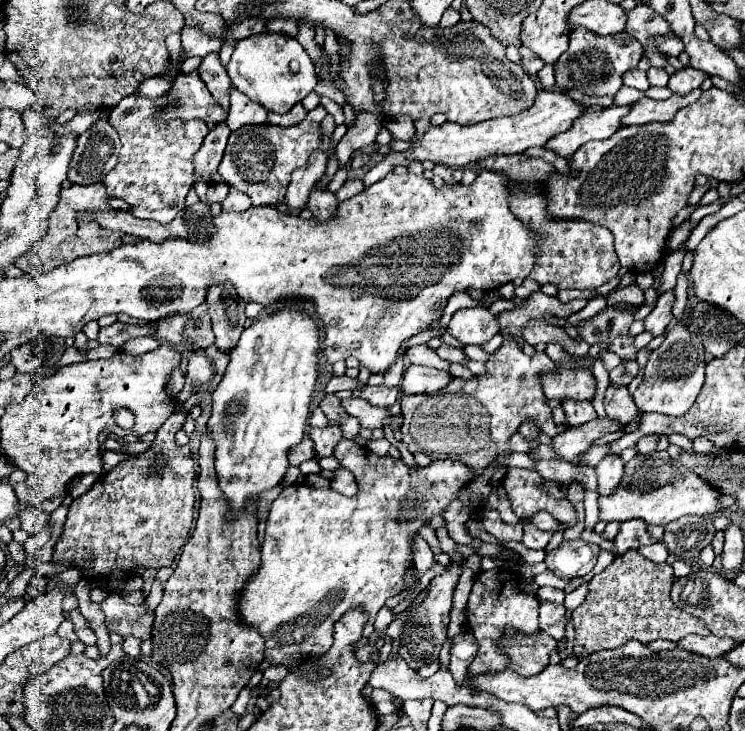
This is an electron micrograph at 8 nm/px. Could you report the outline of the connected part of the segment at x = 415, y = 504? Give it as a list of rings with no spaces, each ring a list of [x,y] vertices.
[[[345,438],[337,444],[335,458],[341,462],[343,468],[353,472],[353,476],[357,480],[357,486],[359,486],[357,496],[347,498],[347,496],[343,496],[343,494],[339,494],[339,492],[335,492],[331,488],[313,488],[313,486],[307,486],[307,484],[293,484],[293,486],[283,488],[279,498],[271,504],[271,512],[269,512],[269,518],[267,518],[265,538],[263,538],[263,546],[261,546],[261,568],[253,574],[253,578],[249,578],[247,586],[239,594],[237,614],[241,618],[241,624],[245,624],[249,628],[255,628],[263,636],[263,640],[265,640],[265,660],[269,664],[273,664],[273,666],[289,668],[289,672],[297,672],[303,664],[317,662],[333,646],[333,626],[347,610],[359,608],[359,610],[363,610],[367,614],[367,622],[365,622],[365,628],[363,628],[363,640],[361,642],[365,644],[369,640],[369,634],[373,632],[375,614],[383,608],[387,598],[391,598],[391,596],[395,596],[395,594],[399,594],[403,590],[403,578],[405,578],[405,574],[407,574],[407,570],[411,566],[411,560],[413,560],[413,534],[417,534],[419,526],[427,524],[433,514],[443,514],[443,510],[449,506],[449,502],[457,498],[459,488],[469,482],[469,468],[465,468],[463,464],[453,464],[453,460],[439,460],[439,462],[429,464],[427,468],[409,470],[401,460],[393,460],[391,456],[379,458],[373,452],[365,450],[363,446],[357,446],[353,440],[345,440]]]

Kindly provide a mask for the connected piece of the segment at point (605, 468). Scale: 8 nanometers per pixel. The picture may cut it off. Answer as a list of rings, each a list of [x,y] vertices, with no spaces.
[[[609,454],[595,466],[595,472],[599,494],[609,494],[613,492],[613,488],[617,488],[623,476],[623,460],[617,454]]]

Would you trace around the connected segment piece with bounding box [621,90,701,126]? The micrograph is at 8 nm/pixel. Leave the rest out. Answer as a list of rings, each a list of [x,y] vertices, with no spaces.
[[[701,90],[689,92],[687,96],[671,96],[669,100],[651,100],[651,98],[641,98],[637,102],[637,108],[629,112],[621,120],[623,126],[641,126],[649,122],[671,122],[675,118],[675,112],[693,104],[701,96]]]

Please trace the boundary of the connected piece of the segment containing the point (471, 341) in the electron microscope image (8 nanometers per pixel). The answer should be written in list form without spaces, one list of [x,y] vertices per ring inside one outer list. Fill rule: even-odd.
[[[461,308],[453,314],[447,332],[461,342],[461,348],[465,346],[483,346],[487,344],[495,334],[499,334],[499,322],[497,314],[493,314],[489,308]]]

